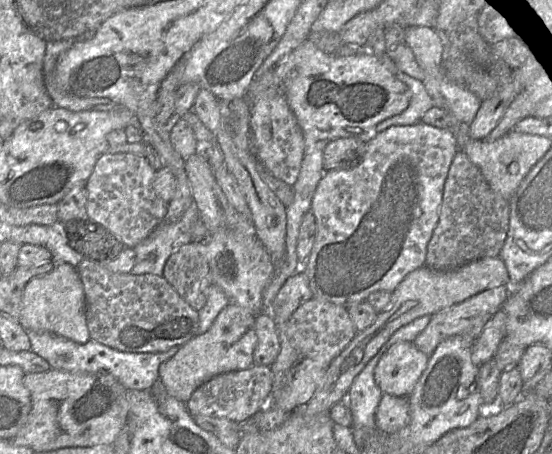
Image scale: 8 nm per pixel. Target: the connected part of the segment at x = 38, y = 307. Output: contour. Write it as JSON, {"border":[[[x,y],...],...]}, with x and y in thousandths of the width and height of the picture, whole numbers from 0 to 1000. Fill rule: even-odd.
{"border":[[[105,579],[94,599],[49,623],[33,707],[47,729],[91,731],[145,758],[165,747],[156,711],[152,637],[138,590]]]}

